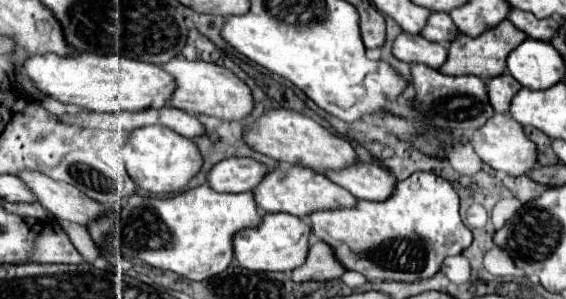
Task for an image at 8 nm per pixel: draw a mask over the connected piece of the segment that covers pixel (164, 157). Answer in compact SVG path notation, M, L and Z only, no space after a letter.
M161 125L131 131L129 139L123 145L123 159L127 173L135 181L135 185L155 195L179 193L203 165L201 153L191 139L185 139L171 129L163 129Z

